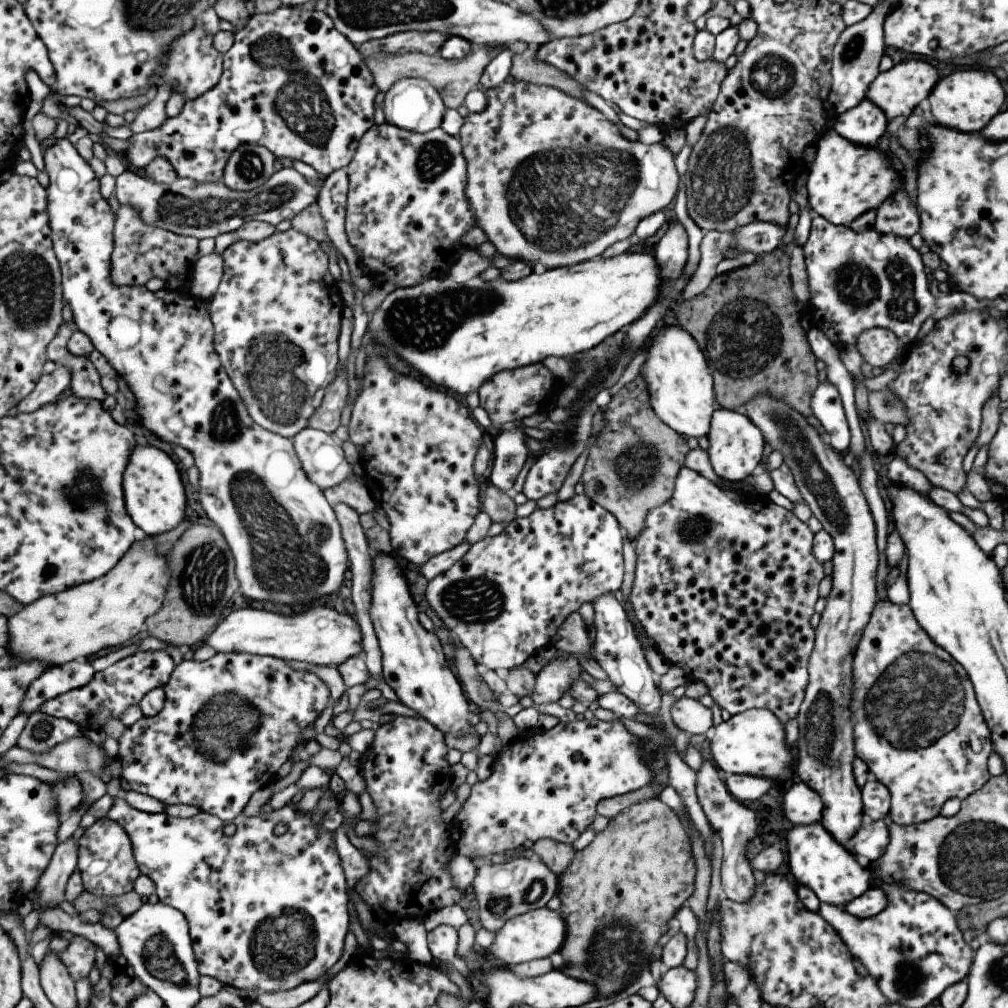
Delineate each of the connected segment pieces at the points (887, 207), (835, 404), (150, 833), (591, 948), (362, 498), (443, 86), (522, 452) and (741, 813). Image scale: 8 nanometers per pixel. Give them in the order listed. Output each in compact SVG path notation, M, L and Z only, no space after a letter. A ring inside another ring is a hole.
M898 180L898 190L875 210L873 227L881 234L893 233L909 239L919 230L919 215L916 204L907 200L903 182Z
M827 382L819 383L810 398L810 409L829 435L829 444L841 453L849 446L850 430L835 386Z
M121 794L112 798L112 804L104 815L109 820L115 821L118 825L121 825L121 828L123 828L125 834L127 834L128 839L130 840L134 861L137 863L138 866L138 872L139 874L148 876L151 879L151 882L153 882L154 884L154 893L158 898L158 902L176 908L185 917L185 920L187 921L188 924L188 933L191 939L192 953L194 954L195 960L197 961L198 964L197 965L198 974L213 977L215 978L216 981L219 981L222 985L233 986L233 988L243 988L243 990L253 990L257 988L257 990L263 990L263 992L274 993L277 991L288 991L291 990L292 988L295 988L297 985L300 985L301 983L311 982L321 978L322 974L330 966L333 966L335 962L337 962L337 959L340 957L343 948L343 941L345 939L346 933L348 932L347 929L348 912L346 907L348 897L346 894L345 878L343 877L343 870L339 865L339 859L337 857L337 853L335 852L334 840L333 837L330 835L330 832L328 832L325 828L323 828L321 824L315 825L313 824L313 822L311 822L310 816L312 814L313 814L312 812L308 813L307 815L301 814L298 811L298 806L296 804L293 805L289 804L282 806L280 809L272 810L271 812L267 813L259 812L259 814L255 815L254 817L245 817L242 815L237 815L232 820L233 826L235 826L235 831L230 836L226 836L223 833L223 826L225 826L228 823L224 823L220 818L217 818L217 816L215 815L202 812L192 817L182 819L179 817L171 817L169 815L166 815L164 812L146 813L143 811L138 811L136 808L131 808L131 806L129 806L127 802L125 802L125 799L121 797ZM277 822L281 822L281 824L285 824L285 826L287 826L287 830L285 830L285 832L283 832L283 834L279 836L273 834L273 826L275 826Z
M658 797L642 800L629 806L626 806L621 812L618 812L613 818L608 819L607 826L594 834L593 840L582 850L575 851L569 866L563 874L557 875L558 887L555 896L560 900L561 906L559 914L566 922L566 939L559 950L562 956L565 969L559 968L567 976L587 981L598 988L598 996L595 999L606 998L610 995L617 995L624 991L629 985L635 982L643 966L649 966L650 950L657 951L657 940L661 934L661 925L672 918L676 911L685 904L689 895L694 889L695 865L691 852L689 836L683 830L679 817Z
M346 481L322 490L326 501L333 506L337 503L345 503L349 508L359 514L372 512L375 508L374 500L365 488L358 482Z
M493 42L486 45L473 46L473 50L463 55L459 60L444 59L441 56L426 55L423 53L407 53L404 55L372 55L364 60L371 71L375 86L381 92L387 92L393 84L401 79L423 79L426 80L438 93L446 109L456 109L463 104L463 98L469 90L474 90L479 82L483 69L494 57L493 48L508 44Z
M504 427L494 432L493 437L491 472L488 472L487 480L501 492L506 493L513 486L527 456L534 455L527 448L526 440L529 437L525 435L523 429Z
M702 759L696 770L694 791L698 805L703 809L707 822L722 842L722 861L720 865L721 895L737 903L745 902L751 898L754 891L752 868L745 857L745 846L756 835L757 821L753 810L745 808L735 800L726 789L726 784L717 773L717 768L709 760Z

